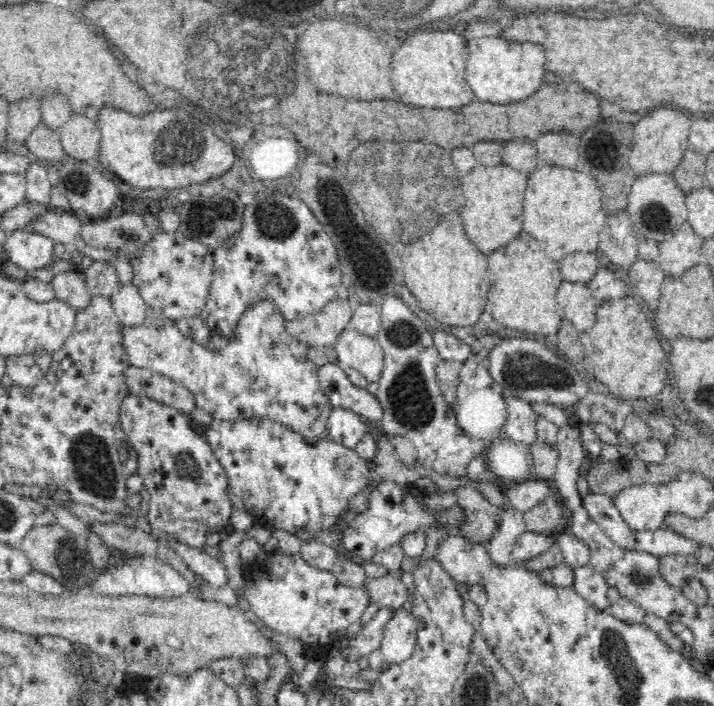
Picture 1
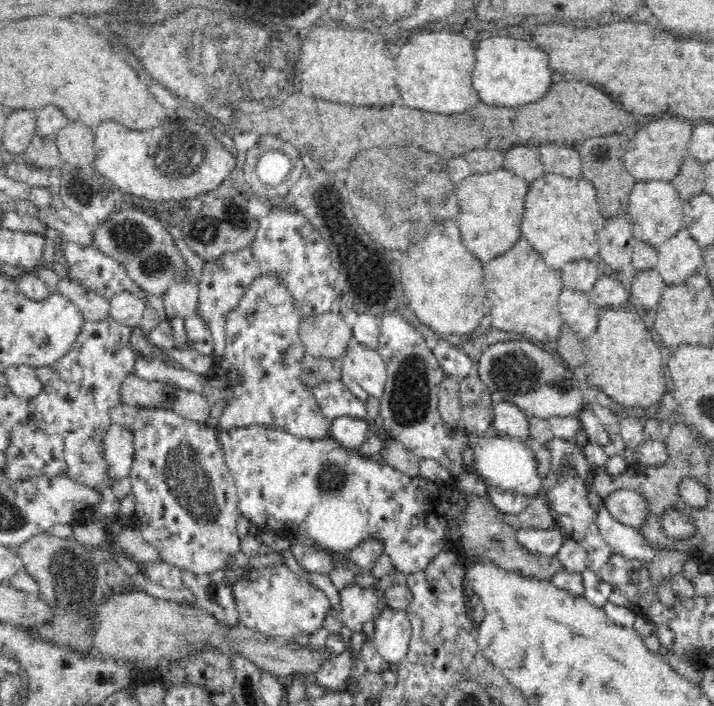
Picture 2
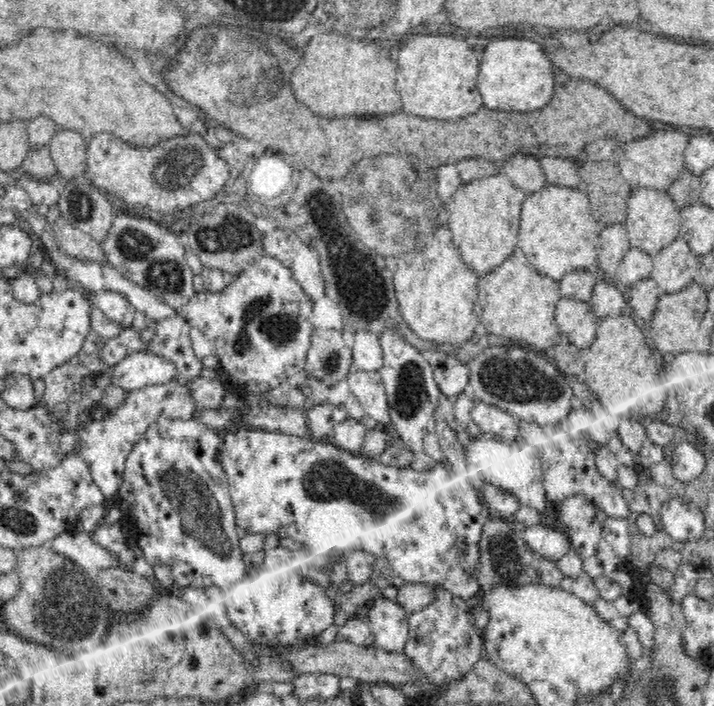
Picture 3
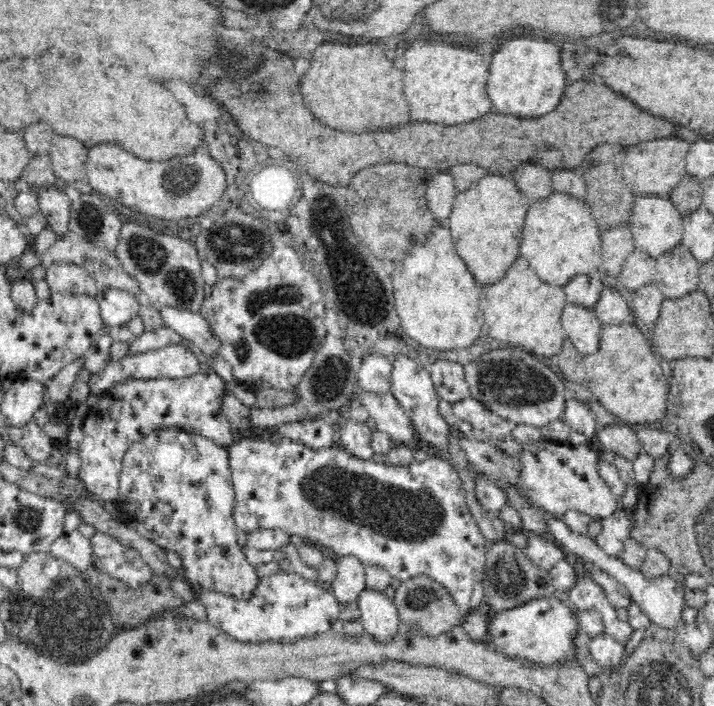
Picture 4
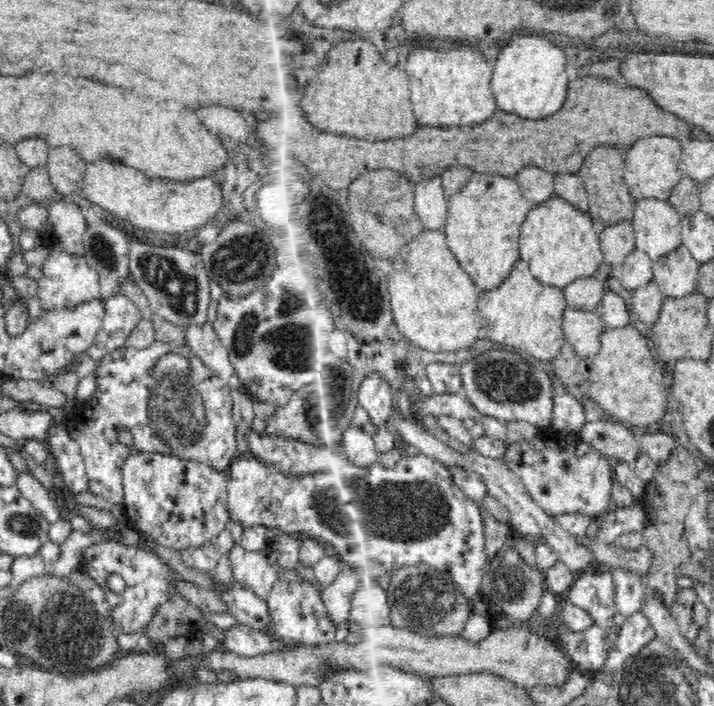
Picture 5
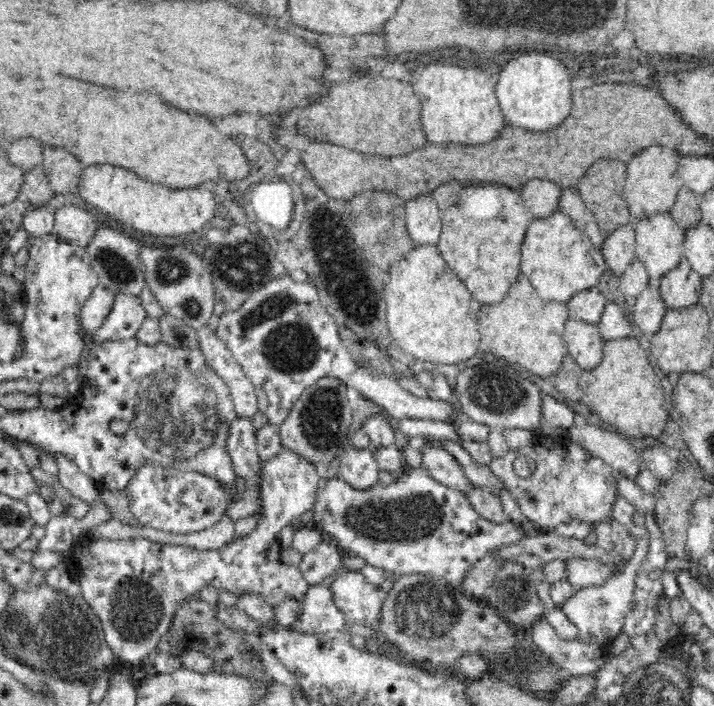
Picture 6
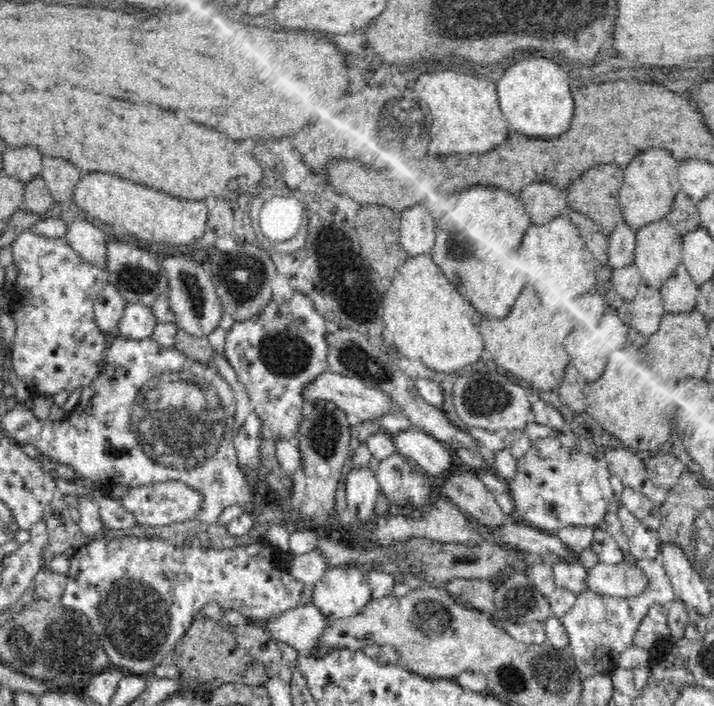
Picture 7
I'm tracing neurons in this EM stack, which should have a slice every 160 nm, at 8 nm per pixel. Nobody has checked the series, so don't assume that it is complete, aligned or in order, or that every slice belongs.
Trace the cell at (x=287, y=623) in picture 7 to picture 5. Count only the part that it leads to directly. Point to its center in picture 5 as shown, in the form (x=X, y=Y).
(x=338, y=596)

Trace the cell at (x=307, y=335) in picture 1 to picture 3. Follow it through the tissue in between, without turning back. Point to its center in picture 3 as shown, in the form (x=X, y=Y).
(x=329, y=359)

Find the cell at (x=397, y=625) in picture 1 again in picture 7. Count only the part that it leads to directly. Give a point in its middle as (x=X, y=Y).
(x=345, y=591)

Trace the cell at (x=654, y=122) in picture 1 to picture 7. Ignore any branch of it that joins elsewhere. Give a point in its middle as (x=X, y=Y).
(x=651, y=185)

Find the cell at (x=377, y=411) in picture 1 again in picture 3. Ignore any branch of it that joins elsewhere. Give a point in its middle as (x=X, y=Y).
(x=322, y=419)

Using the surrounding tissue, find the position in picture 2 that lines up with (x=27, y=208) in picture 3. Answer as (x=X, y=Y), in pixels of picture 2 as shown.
(x=30, y=207)

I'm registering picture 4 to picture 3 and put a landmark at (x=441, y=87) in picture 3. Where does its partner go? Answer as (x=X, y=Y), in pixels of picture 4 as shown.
(x=444, y=86)

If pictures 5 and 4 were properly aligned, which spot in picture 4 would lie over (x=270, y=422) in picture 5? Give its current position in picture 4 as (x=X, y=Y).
(x=269, y=416)

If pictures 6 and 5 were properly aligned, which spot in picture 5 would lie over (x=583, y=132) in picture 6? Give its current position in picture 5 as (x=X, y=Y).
(x=582, y=126)

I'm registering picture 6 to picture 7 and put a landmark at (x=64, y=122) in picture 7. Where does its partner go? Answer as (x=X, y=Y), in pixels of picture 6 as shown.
(x=61, y=120)

